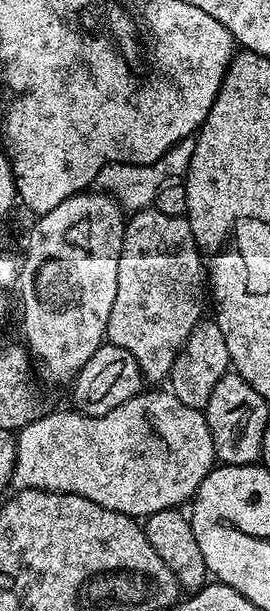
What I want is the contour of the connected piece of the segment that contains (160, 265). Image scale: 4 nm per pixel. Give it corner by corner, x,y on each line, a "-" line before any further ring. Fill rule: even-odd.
153,209
133,212
125,220
123,248
120,249
116,299
108,317
105,338
112,345
126,349
136,357
142,378
147,384
158,385
169,380
170,370
178,351
188,341
192,329
203,322
202,306
208,303
208,276
202,254
194,240
190,222
185,217
168,217

